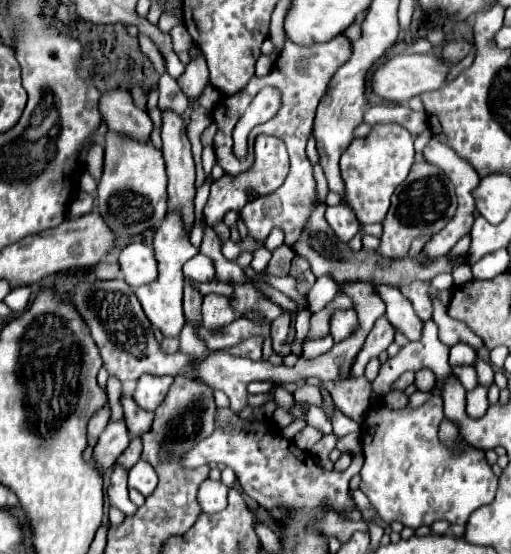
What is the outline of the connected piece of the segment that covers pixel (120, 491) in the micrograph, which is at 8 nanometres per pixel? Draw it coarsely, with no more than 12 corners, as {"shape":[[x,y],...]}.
{"shape":[[114,466],[108,498],[128,516],[136,506],[128,498],[124,466]]}

